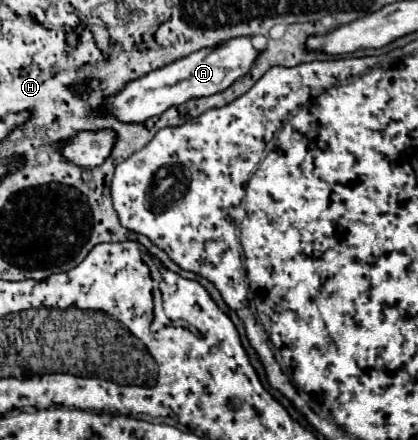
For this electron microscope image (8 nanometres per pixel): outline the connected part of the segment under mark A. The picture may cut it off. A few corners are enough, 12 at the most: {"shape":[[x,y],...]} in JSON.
{"shape":[[250,37],[200,49],[128,83],[106,107],[142,123],[244,77]]}

